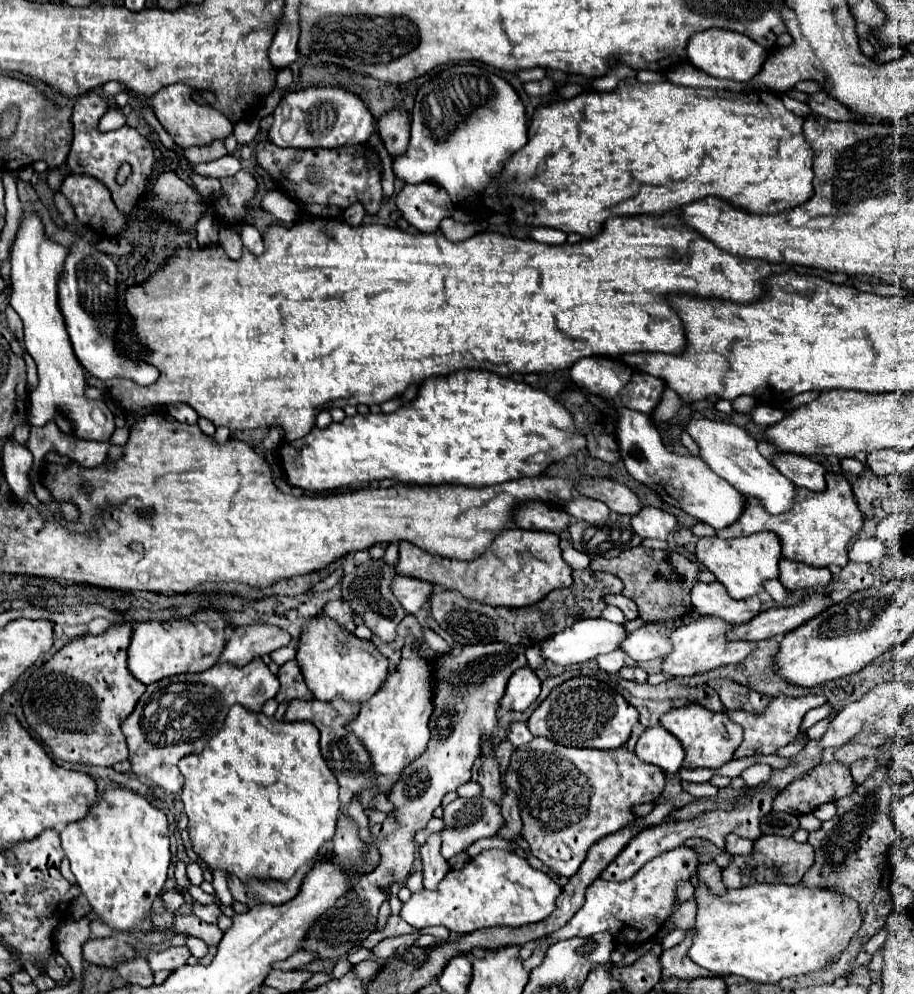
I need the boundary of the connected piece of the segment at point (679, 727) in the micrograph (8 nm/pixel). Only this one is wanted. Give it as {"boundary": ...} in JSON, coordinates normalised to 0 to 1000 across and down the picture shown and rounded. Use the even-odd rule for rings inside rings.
{"boundary":[[[757,707],[751,711],[737,711],[737,715],[731,715],[729,719],[724,719],[722,729],[744,743],[751,756],[751,764],[746,768],[746,772],[751,774],[764,774],[764,772],[786,774],[801,764],[801,758],[812,747],[812,731],[799,725],[794,715],[786,715],[786,717],[775,715],[764,707]]]}

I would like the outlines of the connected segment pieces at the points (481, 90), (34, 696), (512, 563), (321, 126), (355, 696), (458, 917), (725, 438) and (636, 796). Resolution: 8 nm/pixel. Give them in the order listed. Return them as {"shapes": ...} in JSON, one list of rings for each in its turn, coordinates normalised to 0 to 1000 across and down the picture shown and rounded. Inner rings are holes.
{"shapes":[[[[495,65],[460,88],[446,150],[429,158],[429,172],[442,184],[477,182],[499,204],[516,202],[575,142],[575,114],[560,86],[530,67]]],[[[129,627],[109,639],[90,639],[72,647],[55,665],[35,673],[24,699],[26,719],[61,762],[114,772],[140,764],[131,723],[147,715],[153,699],[160,695],[160,689],[147,683],[140,673],[138,653],[142,641],[144,629]]],[[[556,532],[540,540],[538,550],[516,564],[501,564],[477,560],[460,550],[440,544],[438,546],[438,562],[435,576],[446,580],[457,580],[470,585],[475,589],[499,593],[512,603],[523,603],[527,607],[549,609],[549,611],[573,611],[593,605],[602,595],[626,589],[626,572],[615,562],[615,554],[611,550],[611,538],[602,538],[600,534],[573,534],[573,532]]],[[[337,88],[335,92],[313,94],[300,112],[300,126],[293,132],[293,140],[304,148],[326,148],[326,150],[346,150],[346,148],[370,148],[398,144],[405,136],[411,134],[411,120],[387,96],[385,92],[374,92],[374,88]],[[359,110],[365,112],[365,118],[359,118]]],[[[357,619],[341,621],[330,633],[324,651],[324,665],[328,667],[337,693],[350,705],[372,701],[383,707],[396,707],[416,693],[425,677],[425,663],[407,645],[392,643],[387,637],[374,635],[374,631],[370,631],[365,623],[357,623]]],[[[536,854],[527,856],[523,862],[516,862],[510,872],[505,874],[492,874],[484,888],[479,890],[477,896],[460,896],[453,898],[440,912],[438,923],[449,929],[455,935],[473,933],[473,931],[484,931],[490,937],[497,937],[501,941],[512,941],[516,937],[530,935],[530,933],[571,933],[580,929],[589,929],[597,925],[606,916],[606,906],[613,900],[613,890],[593,876],[586,876],[580,872],[580,868],[565,858],[547,856],[547,854]]],[[[759,422],[753,426],[751,434],[766,448],[768,464],[772,464],[772,468],[783,478],[794,482],[812,498],[829,500],[834,504],[834,508],[847,518],[858,516],[867,510],[869,498],[871,498],[869,486],[862,484],[856,476],[851,476],[851,472],[832,458],[827,442],[814,430],[801,428],[801,426],[786,426],[786,424],[777,424],[777,422]]],[[[595,741],[582,743],[575,752],[565,752],[560,758],[558,772],[551,780],[551,790],[558,792],[569,804],[571,836],[578,854],[584,862],[597,868],[604,876],[615,882],[626,882],[637,870],[643,854],[659,842],[683,834],[696,822],[689,812],[696,808],[716,806],[726,794],[726,778],[718,770],[709,770],[698,764],[696,758],[687,756],[685,749],[667,756],[659,754],[628,754],[608,749]]]]}

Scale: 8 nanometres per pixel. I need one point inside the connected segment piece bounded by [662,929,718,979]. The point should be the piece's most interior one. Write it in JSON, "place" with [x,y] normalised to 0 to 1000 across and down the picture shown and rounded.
{"place":[739,969]}

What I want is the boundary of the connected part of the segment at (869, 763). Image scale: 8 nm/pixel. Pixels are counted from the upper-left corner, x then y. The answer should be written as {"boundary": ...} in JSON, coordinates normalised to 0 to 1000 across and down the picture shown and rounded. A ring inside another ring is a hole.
{"boundary":[[[947,762],[947,764],[941,764],[941,766],[930,770],[932,782],[934,782],[937,788],[943,788],[958,772],[961,772],[961,764],[956,764],[956,762]]]}

